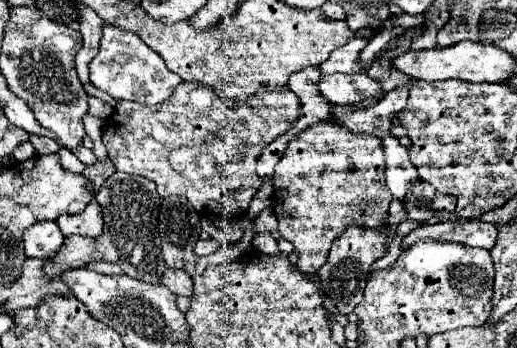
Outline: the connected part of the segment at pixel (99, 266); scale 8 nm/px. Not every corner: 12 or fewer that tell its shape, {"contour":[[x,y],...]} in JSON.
{"contour":[[93,260],[85,268],[101,274],[121,274],[117,264]]}

